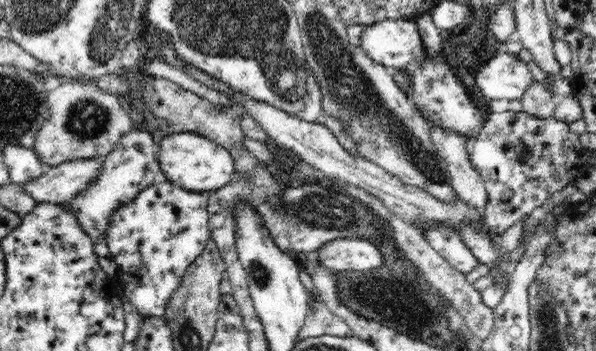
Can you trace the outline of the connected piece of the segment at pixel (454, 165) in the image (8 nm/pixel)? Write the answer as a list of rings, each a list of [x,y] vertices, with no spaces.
[[[417,104],[413,106],[414,110],[428,123],[432,142],[439,155],[446,160],[451,185],[455,188],[455,192],[467,205],[481,211],[485,203],[490,200],[487,197],[486,186],[481,174],[471,164],[466,146],[469,137],[457,130],[447,130],[445,126],[439,126],[439,122],[435,122],[429,114],[421,113]]]

